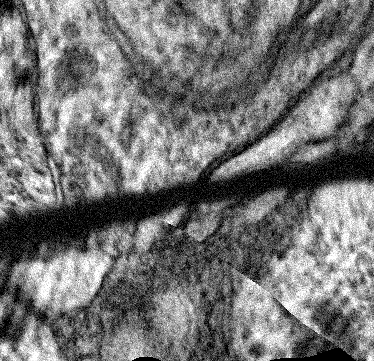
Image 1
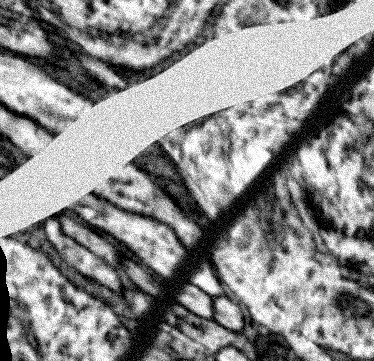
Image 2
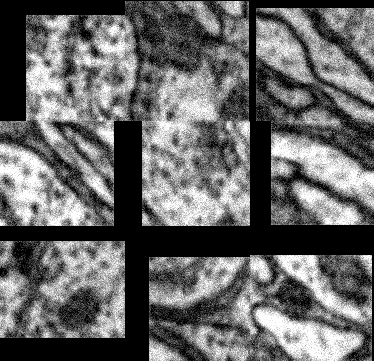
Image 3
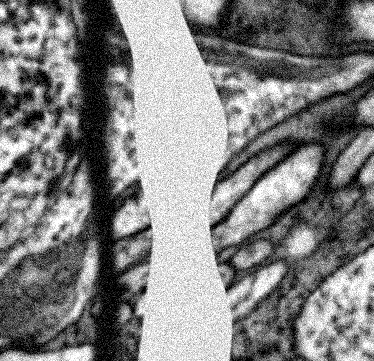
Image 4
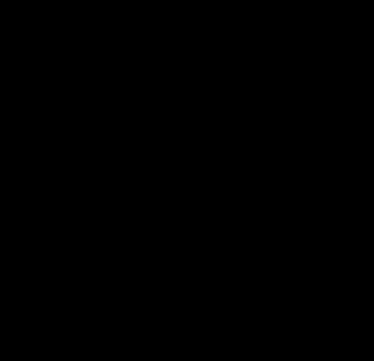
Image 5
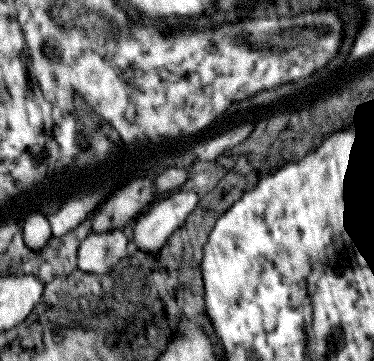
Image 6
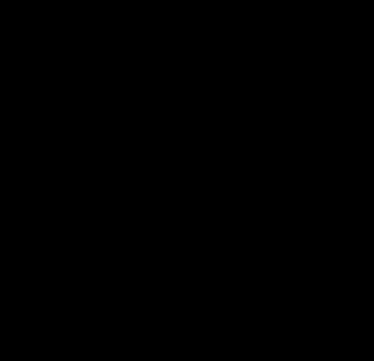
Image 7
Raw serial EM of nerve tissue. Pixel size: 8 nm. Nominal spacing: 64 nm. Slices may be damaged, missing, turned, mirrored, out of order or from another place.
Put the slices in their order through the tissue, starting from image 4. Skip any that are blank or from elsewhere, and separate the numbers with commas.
4, 6, 1, 3, 2

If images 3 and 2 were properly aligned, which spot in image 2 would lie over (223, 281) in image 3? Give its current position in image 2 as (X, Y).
(184, 23)

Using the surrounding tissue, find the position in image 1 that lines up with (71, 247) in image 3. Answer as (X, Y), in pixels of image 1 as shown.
(342, 266)

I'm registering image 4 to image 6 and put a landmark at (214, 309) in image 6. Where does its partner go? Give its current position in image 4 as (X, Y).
(292, 352)

